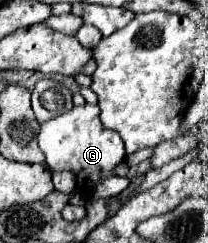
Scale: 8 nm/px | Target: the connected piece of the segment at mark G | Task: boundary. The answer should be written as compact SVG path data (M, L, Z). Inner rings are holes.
M83 104L41 124L39 148L45 152L49 170L69 170L77 176L77 186L89 192L99 180L113 176L113 168L125 160L125 146L117 132L105 130L99 120L99 106Z

